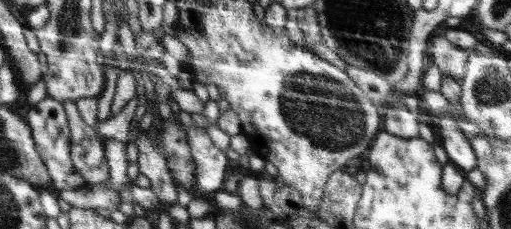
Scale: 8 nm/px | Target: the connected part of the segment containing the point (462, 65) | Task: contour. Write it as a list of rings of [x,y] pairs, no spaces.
[[[443,35],[435,37],[429,49],[430,62],[437,66],[443,76],[451,76],[460,81],[466,73],[466,62],[474,49],[462,49],[452,45]]]

